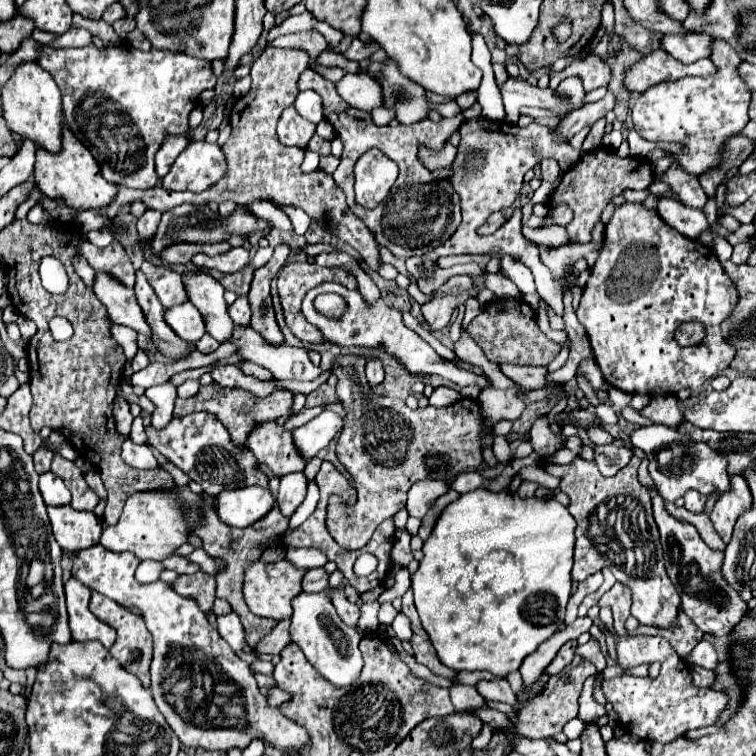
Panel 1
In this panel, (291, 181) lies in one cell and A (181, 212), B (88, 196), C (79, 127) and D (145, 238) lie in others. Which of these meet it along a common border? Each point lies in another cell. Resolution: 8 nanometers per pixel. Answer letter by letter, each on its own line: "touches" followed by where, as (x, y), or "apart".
A: touches (185, 203)
B: touches (110, 200)
C: touches (136, 188)
D: touches (156, 210)

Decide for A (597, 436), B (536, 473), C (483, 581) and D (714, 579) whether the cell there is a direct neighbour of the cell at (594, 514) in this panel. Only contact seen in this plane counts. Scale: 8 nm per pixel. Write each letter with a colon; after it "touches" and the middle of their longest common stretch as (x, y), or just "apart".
A: apart
B: touches (550, 474)
C: touches (574, 544)
D: touches (662, 547)

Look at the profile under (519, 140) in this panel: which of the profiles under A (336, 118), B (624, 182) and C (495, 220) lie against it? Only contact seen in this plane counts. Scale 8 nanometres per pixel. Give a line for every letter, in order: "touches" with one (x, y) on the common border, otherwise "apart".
A: touches (460, 215)
B: touches (572, 166)
C: touches (485, 221)

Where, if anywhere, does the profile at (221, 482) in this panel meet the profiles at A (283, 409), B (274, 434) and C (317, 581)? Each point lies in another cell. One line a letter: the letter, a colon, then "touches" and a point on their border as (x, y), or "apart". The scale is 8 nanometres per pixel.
A: touches (220, 421)
B: touches (258, 462)
C: apart

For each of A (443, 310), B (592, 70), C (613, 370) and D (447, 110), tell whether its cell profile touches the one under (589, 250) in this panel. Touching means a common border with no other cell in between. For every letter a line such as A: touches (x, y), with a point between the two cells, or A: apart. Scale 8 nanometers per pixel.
A: apart
B: apart
C: touches (598, 254)
D: apart

